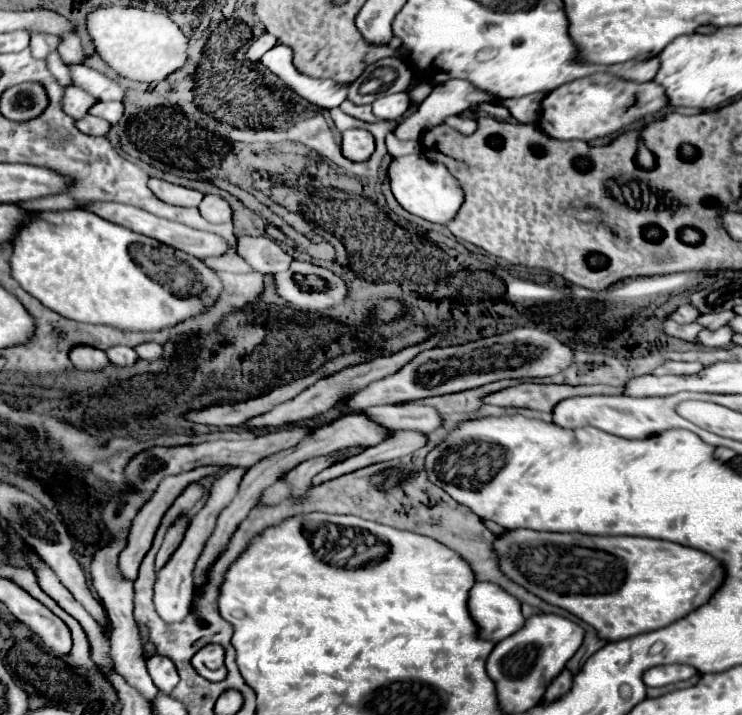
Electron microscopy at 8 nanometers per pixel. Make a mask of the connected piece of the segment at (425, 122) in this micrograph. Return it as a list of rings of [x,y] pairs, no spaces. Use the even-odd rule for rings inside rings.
[[[462,79],[446,81],[432,89],[420,107],[396,127],[394,135],[400,141],[418,141],[424,131],[438,127],[446,117],[460,115],[482,101],[488,101],[488,93],[474,87],[472,83]]]

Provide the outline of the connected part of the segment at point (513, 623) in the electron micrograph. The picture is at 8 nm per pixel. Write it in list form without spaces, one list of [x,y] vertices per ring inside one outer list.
[[[476,583],[470,591],[470,615],[482,627],[480,635],[498,643],[524,625],[520,601],[496,583]]]

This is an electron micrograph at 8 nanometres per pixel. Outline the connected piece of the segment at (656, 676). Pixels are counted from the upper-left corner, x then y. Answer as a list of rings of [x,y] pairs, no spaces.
[[[658,665],[648,669],[642,679],[646,687],[664,687],[664,685],[688,679],[697,673],[697,670],[690,665]]]

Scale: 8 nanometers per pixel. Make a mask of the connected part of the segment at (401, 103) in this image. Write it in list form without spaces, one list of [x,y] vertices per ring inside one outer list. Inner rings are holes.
[[[394,93],[394,95],[384,95],[382,99],[376,99],[372,103],[372,111],[380,119],[398,119],[402,117],[410,107],[410,95],[408,93]]]

